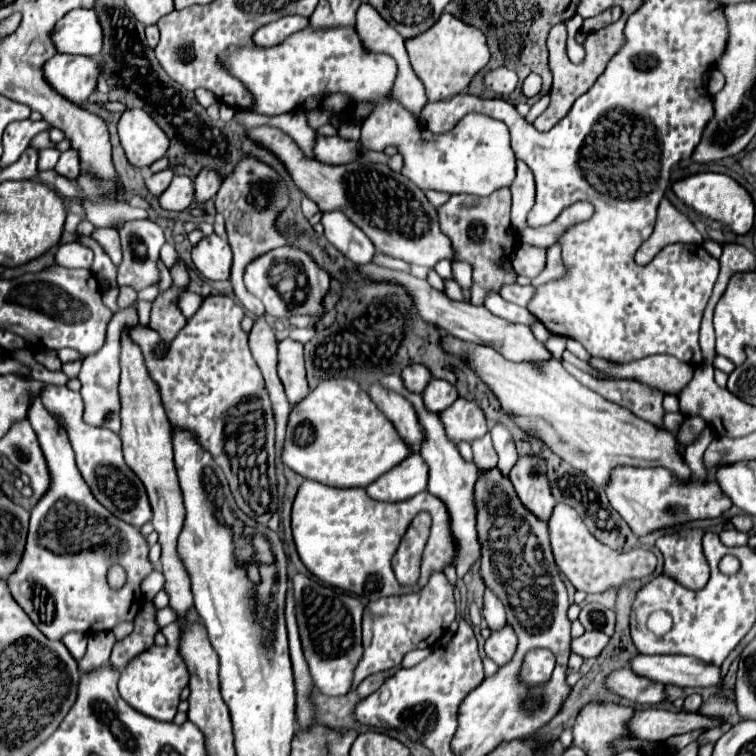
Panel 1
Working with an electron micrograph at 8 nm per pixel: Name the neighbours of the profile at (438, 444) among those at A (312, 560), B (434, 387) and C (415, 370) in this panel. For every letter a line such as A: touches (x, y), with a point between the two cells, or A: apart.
A: touches (450, 520)
B: touches (428, 407)
C: touches (408, 387)

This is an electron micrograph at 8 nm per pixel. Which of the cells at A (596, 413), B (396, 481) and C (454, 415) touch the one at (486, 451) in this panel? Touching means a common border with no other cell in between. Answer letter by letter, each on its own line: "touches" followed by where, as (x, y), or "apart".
A: apart
B: apart
C: touches (479, 437)

